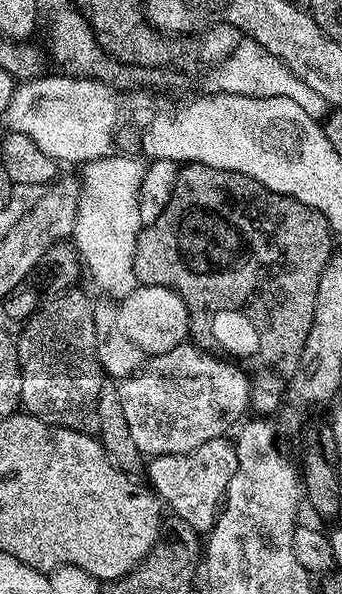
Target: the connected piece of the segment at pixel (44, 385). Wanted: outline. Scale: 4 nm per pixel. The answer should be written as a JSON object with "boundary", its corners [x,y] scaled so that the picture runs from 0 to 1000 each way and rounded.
{"boundary":[[[193,488],[137,524],[102,524],[58,556],[61,680],[82,697],[155,719],[272,732],[292,715],[287,685],[307,630],[278,569],[275,508],[225,488]]]}

